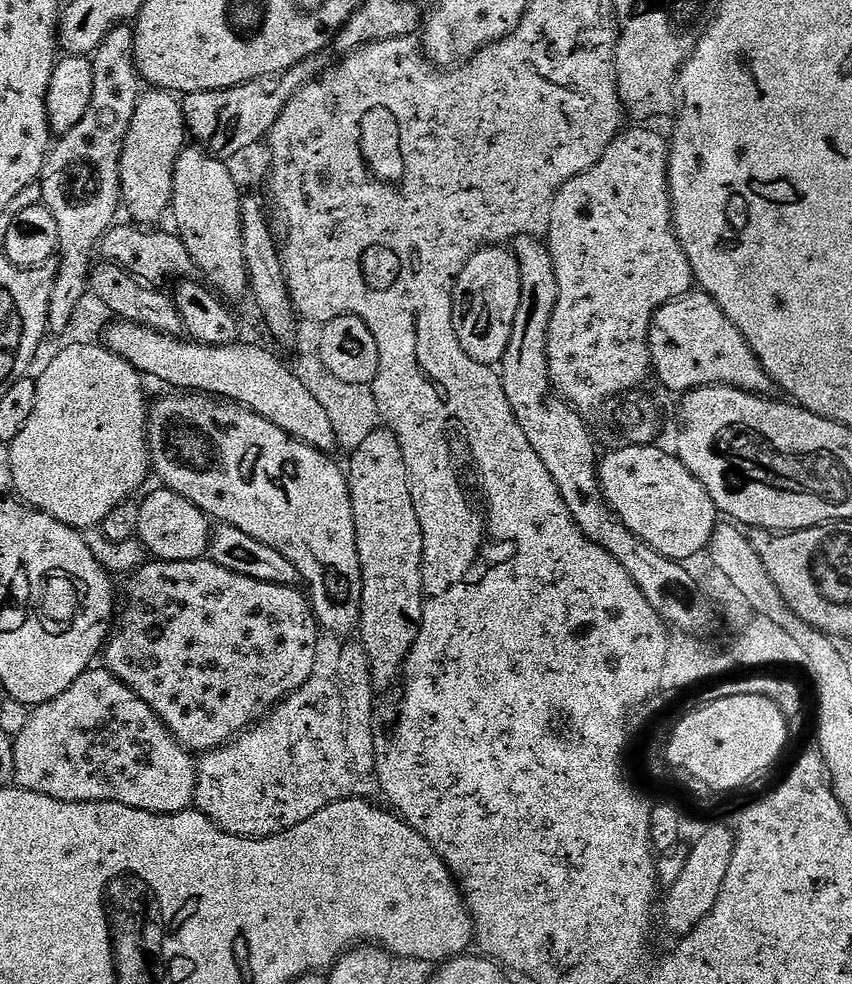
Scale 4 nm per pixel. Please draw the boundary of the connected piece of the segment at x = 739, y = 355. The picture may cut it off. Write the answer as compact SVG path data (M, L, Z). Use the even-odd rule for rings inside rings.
M693 290L656 311L652 325L648 331L648 349L652 355L652 372L672 392L687 394L693 388L705 388L707 384L725 384L731 388L741 388L744 392L768 394L774 385L770 374L762 366L762 362L750 350L746 338L742 338L742 330L726 318L726 314L714 302L714 298L703 290Z

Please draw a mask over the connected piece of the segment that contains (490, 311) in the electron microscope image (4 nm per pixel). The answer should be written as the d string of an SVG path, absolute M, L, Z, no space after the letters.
M483 247L459 269L452 291L452 321L462 350L466 350L474 362L499 365L506 354L506 346L510 346L519 301L518 262L507 247Z

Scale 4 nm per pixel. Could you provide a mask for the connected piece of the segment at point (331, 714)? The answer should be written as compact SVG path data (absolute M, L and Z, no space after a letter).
M313 675L312 679L306 681L302 688L290 693L264 719L256 721L251 728L244 729L235 740L228 741L223 748L213 748L212 751L203 753L199 757L198 771L196 774L195 807L202 815L208 816L215 824L221 825L224 831L232 832L235 836L251 836L253 838L276 836L279 832L285 832L294 826L298 826L298 822L306 822L306 818L318 814L318 810L322 810L339 800L349 799L353 795L352 787L355 786L358 780L354 775L351 758L347 752L347 744L344 741L342 694L339 692L339 686L335 679L328 677L327 680L326 677L320 675Z

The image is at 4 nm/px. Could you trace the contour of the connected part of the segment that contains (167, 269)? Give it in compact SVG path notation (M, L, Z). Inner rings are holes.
M136 222L130 224L117 223L109 228L107 234L98 245L98 252L107 263L117 264L130 274L153 286L159 285L159 280L176 280L188 278L196 272L196 264L190 258L190 250L176 235L175 231L159 232L156 226L141 226Z

